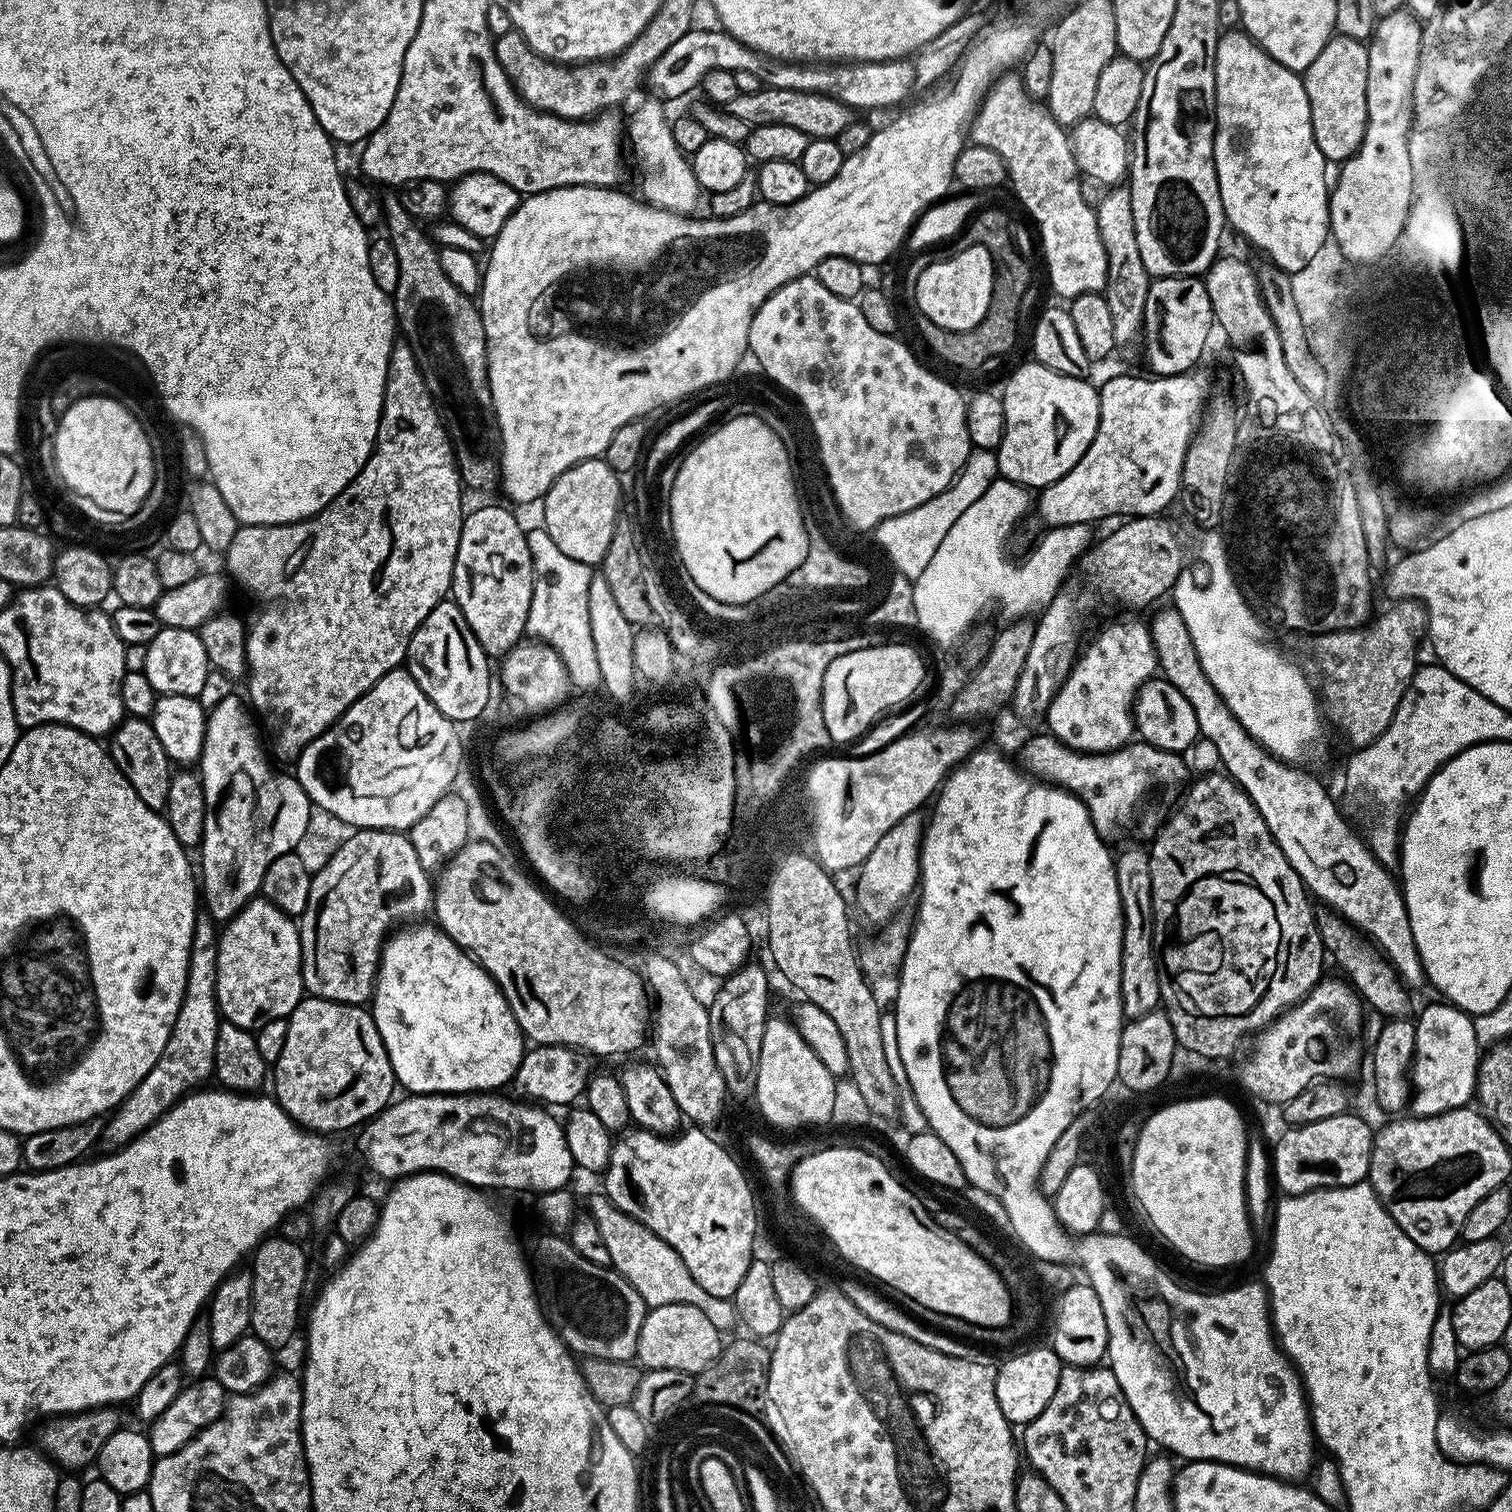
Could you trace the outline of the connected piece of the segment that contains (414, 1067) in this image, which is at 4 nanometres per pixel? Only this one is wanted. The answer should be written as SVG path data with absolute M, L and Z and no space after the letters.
M416 922L411 926L401 927L389 935L384 951L380 954L380 968L376 971L376 991L370 1001L372 1020L378 1026L378 1034L386 1046L386 1054L390 1058L392 1073L396 1075L397 1085L412 1094L488 1094L509 1083L515 1076L526 1051L526 1037L520 1031L518 1022L500 993L500 987L492 981L492 976L477 961L472 959L464 949L449 938L439 926L432 922Z

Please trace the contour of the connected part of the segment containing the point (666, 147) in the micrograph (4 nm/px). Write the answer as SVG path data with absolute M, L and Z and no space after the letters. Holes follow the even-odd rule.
M659 99L648 101L626 120L626 144L632 147L636 159L636 172L640 175L640 192L647 203L655 208L665 208L667 212L681 214L695 213L696 203L702 197L702 189L694 178L689 157L678 150L669 117L664 117L665 105ZM661 104L661 105L660 105Z

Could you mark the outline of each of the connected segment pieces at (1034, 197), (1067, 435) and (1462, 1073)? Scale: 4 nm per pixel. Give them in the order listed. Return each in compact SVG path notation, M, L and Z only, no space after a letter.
M1009 70L996 79L972 120L970 140L975 147L998 154L1003 171L1008 171L1017 198L1040 231L1053 290L1068 302L1075 296L1103 293L1107 286L1106 250L1098 230L1096 208L1088 205L1076 181L1078 169L1069 133L1039 99L1026 92L1020 74Z
M1029 362L1029 364L1022 365L1021 368L1009 378L1008 385L1005 386L1004 392L1002 391L1004 413L1006 414L1006 426L1004 427L1000 447L995 451L997 473L999 473L1007 483L1020 484L1022 487L1029 490L1045 488L1054 482L1058 482L1058 478L1065 476L1078 462L1078 458L1082 458L1082 454L1086 454L1086 450L1090 446L1090 442L1094 438L1094 434L1100 425L1100 393L1095 383L1092 385L1087 384L1088 382L1087 379L1078 376L1058 374L1054 370L1050 370L1045 364L1037 364L1035 362Z
M1439 1003L1426 1005L1420 1017L1414 1020L1416 1054L1410 1069L1410 1112L1413 1116L1437 1116L1463 1108L1476 1091L1476 1070L1482 1059L1482 1047L1476 1037L1477 1021L1455 1004Z

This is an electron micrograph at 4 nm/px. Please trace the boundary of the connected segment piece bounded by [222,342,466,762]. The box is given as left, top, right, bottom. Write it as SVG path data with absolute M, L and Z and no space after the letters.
M397 342L392 345L388 363L384 409L380 415L376 445L372 447L372 456L366 466L362 466L360 473L316 516L295 520L292 524L245 524L237 527L234 542L230 542L222 560L228 563L227 575L232 575L260 603L260 609L253 614L252 621L249 619L246 624L246 696L255 715L264 719L264 728L272 739L272 748L278 759L295 761L303 748L314 742L314 738L318 738L327 728L331 728L342 714L346 714L346 710L350 710L350 706L354 706L354 702L358 702L358 698L362 698L362 694L370 691L385 674L405 663L410 638L418 630L418 626L422 626L430 610L441 604L452 590L454 562L466 515L460 492L462 493L462 481L456 468L456 455L452 453L448 429L440 419L440 412L436 409L434 398L426 386L426 378L414 358L414 350L410 350L406 342Z

